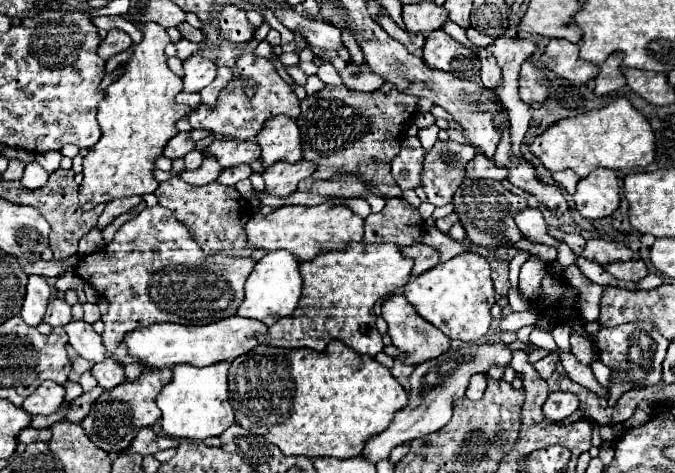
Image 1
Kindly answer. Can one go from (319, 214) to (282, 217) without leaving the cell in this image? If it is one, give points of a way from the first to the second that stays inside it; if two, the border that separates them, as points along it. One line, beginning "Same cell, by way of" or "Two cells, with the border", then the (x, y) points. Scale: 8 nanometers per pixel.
Same cell, by way of (301, 219)

